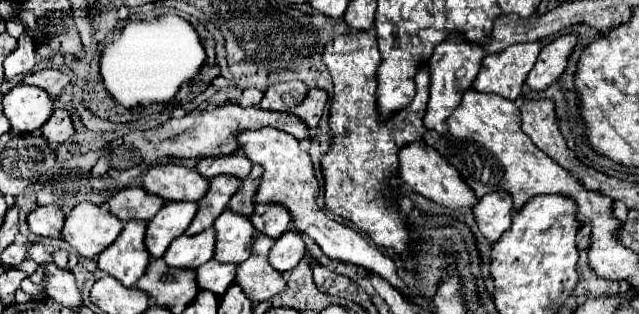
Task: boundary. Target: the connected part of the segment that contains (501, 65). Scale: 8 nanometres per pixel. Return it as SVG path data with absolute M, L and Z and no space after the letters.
M521 43L511 45L501 53L487 55L481 63L481 71L473 83L473 89L515 101L521 95L523 83L533 69L539 51L541 43Z

